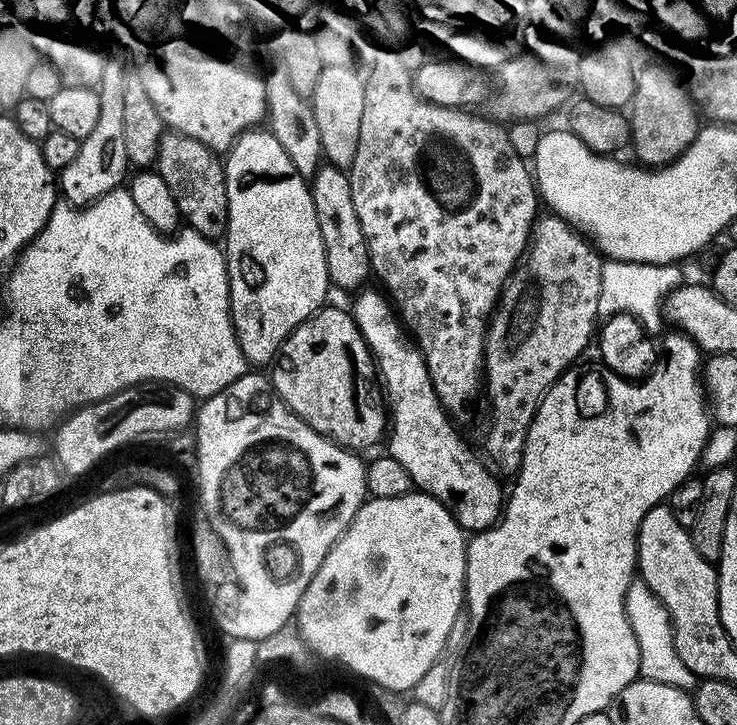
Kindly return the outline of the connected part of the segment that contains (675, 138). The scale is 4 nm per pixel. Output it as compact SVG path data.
M652 64L637 73L628 117L632 128L632 150L635 150L637 156L635 159L641 165L651 168L676 160L692 144L700 129L700 116L685 81L666 64Z

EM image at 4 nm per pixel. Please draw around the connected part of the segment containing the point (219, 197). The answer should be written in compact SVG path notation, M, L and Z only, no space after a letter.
M171 130L165 131L158 142L158 154L154 170L166 182L174 202L178 202L181 221L213 242L219 241L228 230L228 199L226 178L221 157L198 142Z

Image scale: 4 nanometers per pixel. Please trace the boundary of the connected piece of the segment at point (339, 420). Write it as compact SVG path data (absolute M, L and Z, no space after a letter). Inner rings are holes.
M325 306L321 308L319 312L315 312L309 320L299 324L298 327L296 327L296 329L286 338L286 342L282 347L280 347L280 351L276 353L276 359L270 368L270 383L272 385L272 391L280 397L283 404L286 405L286 407L289 408L299 420L305 420L315 432L322 434L323 436L327 436L328 439L340 445L341 448L361 450L360 448L368 448L371 444L376 444L379 440L381 443L381 441L385 439L386 408L382 403L381 389L378 387L377 381L374 379L374 361L372 359L372 351L368 349L368 343L362 338L362 334L358 330L356 321L352 318L351 311L344 309L343 312L340 308Z

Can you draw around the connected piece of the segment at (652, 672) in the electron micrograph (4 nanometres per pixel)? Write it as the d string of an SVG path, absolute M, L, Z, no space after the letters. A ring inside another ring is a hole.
M633 579L632 585L624 595L626 618L634 630L634 638L638 642L638 658L640 659L640 676L650 682L662 682L666 686L692 690L698 684L698 677L692 673L690 666L678 658L678 650L672 637L672 619L668 616L666 606L644 585L644 581Z

